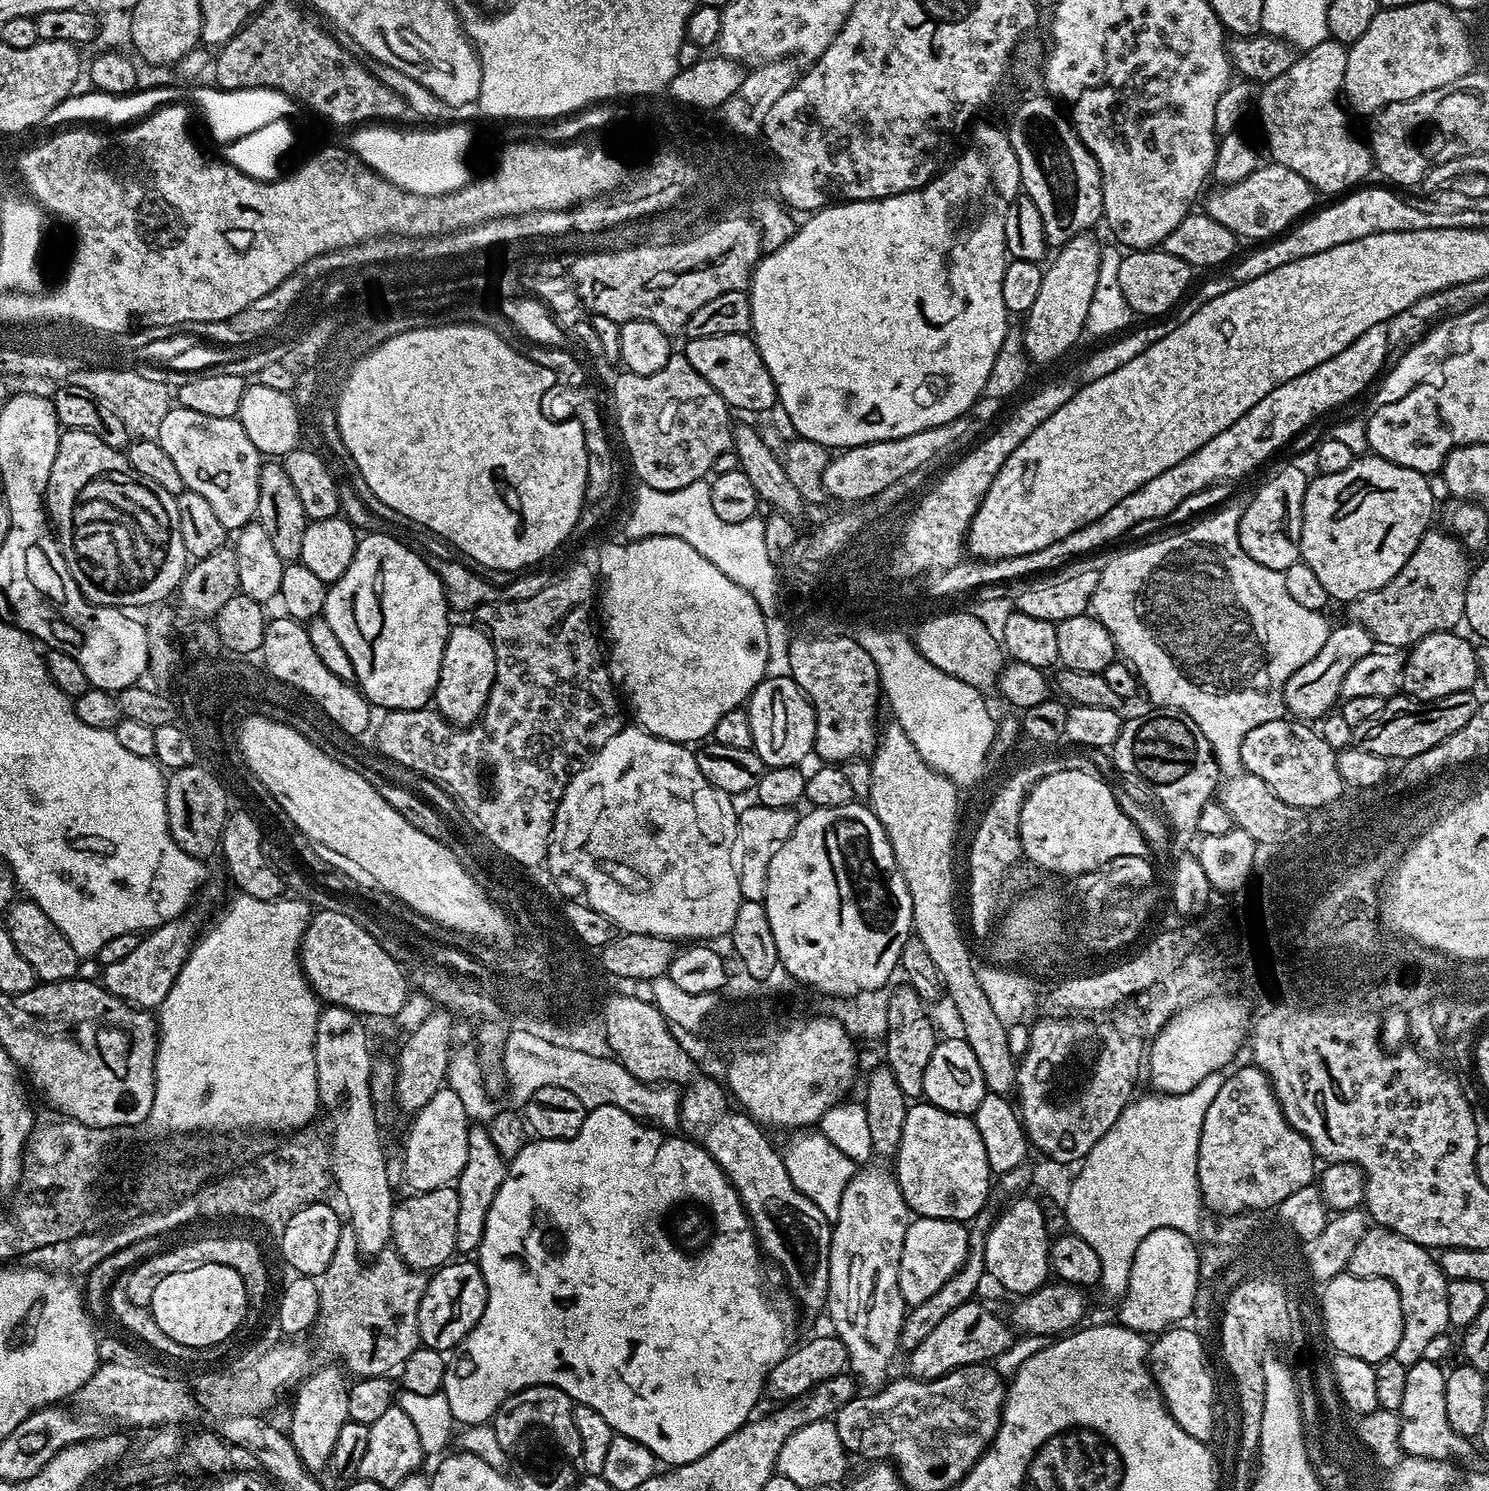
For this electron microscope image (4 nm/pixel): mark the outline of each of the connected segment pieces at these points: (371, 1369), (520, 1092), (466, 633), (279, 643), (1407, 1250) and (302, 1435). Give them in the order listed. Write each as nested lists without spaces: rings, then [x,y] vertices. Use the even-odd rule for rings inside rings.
[[[350,1226],[341,1227],[334,1258],[330,1258],[330,1266],[326,1266],[318,1280],[320,1344],[330,1355],[344,1360],[343,1367],[349,1373],[352,1371],[353,1377],[387,1377],[421,1347],[418,1306],[428,1276],[411,1268],[391,1246],[371,1257],[365,1268],[363,1262],[354,1230]]]
[[[523,1030],[509,1035],[504,1041],[502,1076],[512,1087],[517,1105],[523,1106],[542,1086],[562,1086],[582,1102],[585,1109],[598,1106],[618,1106],[636,1120],[642,1120],[653,1128],[676,1130],[681,1127],[680,1102],[682,1092],[671,1083],[647,1084],[630,1074],[618,1059],[594,1058],[577,1050],[554,1046],[545,1039],[534,1038]]]
[[[472,624],[449,627],[446,650],[442,654],[442,670],[438,674],[434,697],[436,711],[447,718],[449,724],[457,726],[475,724],[484,715],[484,707],[496,677],[492,640],[483,627]]]
[[[280,614],[277,620],[269,619],[264,625],[264,641],[260,647],[263,667],[269,676],[286,683],[305,697],[313,700],[317,709],[324,711],[348,736],[360,736],[372,720],[373,709],[364,698],[359,687],[349,681],[337,678],[326,670],[326,665],[318,659],[307,627],[299,620],[291,620],[287,614]]]
[[[1369,1227],[1368,1231],[1362,1234],[1358,1246],[1354,1246],[1354,1252],[1350,1254],[1346,1268],[1354,1276],[1386,1278],[1398,1290],[1398,1298],[1402,1302],[1402,1326],[1404,1327],[1402,1338],[1398,1338],[1398,1346],[1396,1347],[1395,1356],[1398,1358],[1398,1362],[1407,1365],[1417,1364],[1419,1360],[1424,1359],[1426,1346],[1429,1342],[1438,1338],[1438,1334],[1449,1331],[1450,1313],[1446,1307],[1446,1290],[1449,1278],[1444,1275],[1437,1257],[1418,1242],[1410,1242],[1410,1238],[1402,1238],[1402,1234],[1391,1232],[1389,1228]]]
[[[320,1368],[295,1389],[296,1401],[292,1404],[292,1421],[286,1424],[294,1450],[298,1450],[298,1458],[302,1458],[306,1467],[317,1474],[327,1469],[334,1454],[334,1442],[338,1442],[342,1426],[349,1421],[347,1398],[350,1384],[349,1381],[344,1381],[345,1373],[337,1368]]]

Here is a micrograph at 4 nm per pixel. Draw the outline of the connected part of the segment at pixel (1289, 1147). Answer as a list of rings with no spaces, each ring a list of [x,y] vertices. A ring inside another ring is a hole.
[[[1247,1067],[1233,1076],[1225,1075],[1222,1090],[1214,1094],[1202,1122],[1198,1182],[1203,1207],[1212,1214],[1275,1209],[1294,1190],[1309,1187],[1318,1176],[1318,1157],[1308,1139],[1286,1122],[1268,1076],[1258,1067]]]

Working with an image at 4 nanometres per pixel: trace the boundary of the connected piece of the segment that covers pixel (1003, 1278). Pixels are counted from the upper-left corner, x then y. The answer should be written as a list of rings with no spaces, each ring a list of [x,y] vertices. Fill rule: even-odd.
[[[1016,1198],[1001,1216],[997,1215],[992,1221],[984,1238],[984,1271],[989,1277],[993,1276],[1013,1297],[1029,1296],[1034,1290],[1049,1283],[1050,1280],[1050,1237],[1046,1232],[1043,1210],[1039,1203],[1033,1200]]]

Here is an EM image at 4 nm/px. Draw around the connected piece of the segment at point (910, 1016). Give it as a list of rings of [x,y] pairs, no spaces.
[[[904,982],[901,988],[893,987],[889,998],[888,1030],[884,1052],[888,1055],[886,1066],[893,1072],[894,1079],[908,1098],[920,1098],[924,1094],[926,1066],[930,1066],[930,1054],[934,1054],[938,1043],[936,1028],[928,1017],[925,1001],[920,999],[912,985]]]

